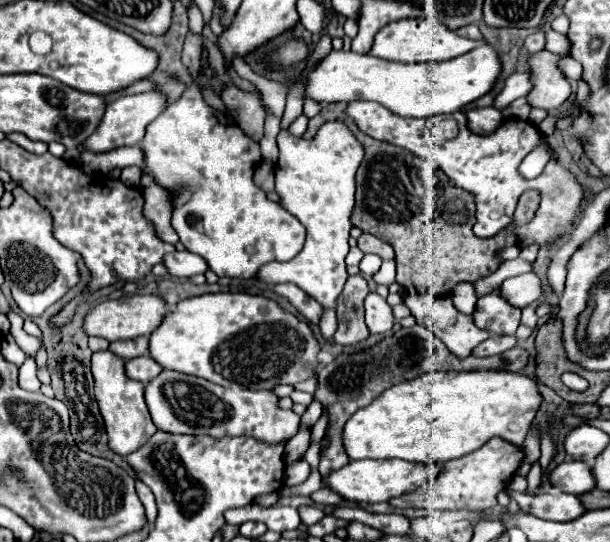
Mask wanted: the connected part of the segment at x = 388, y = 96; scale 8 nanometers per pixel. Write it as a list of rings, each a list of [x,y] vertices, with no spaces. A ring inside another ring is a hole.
[[[480,45],[460,57],[448,59],[448,61],[440,61],[440,63],[394,63],[394,61],[384,61],[372,55],[360,55],[360,53],[352,53],[352,51],[336,51],[332,49],[322,61],[314,63],[314,67],[306,73],[306,77],[302,77],[302,73],[298,73],[296,77],[292,77],[290,81],[286,81],[286,87],[290,87],[292,83],[304,83],[306,91],[306,99],[312,99],[316,103],[322,105],[330,105],[330,103],[352,103],[352,101],[376,101],[384,107],[388,107],[390,111],[402,115],[402,117],[430,117],[436,113],[454,113],[460,111],[464,105],[476,101],[478,97],[482,97],[484,93],[488,93],[496,81],[496,77],[500,75],[500,59],[496,55],[496,51],[490,45]]]

